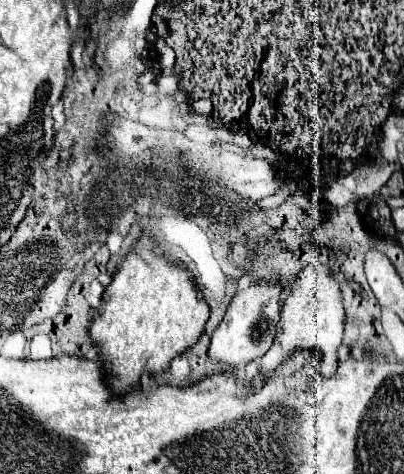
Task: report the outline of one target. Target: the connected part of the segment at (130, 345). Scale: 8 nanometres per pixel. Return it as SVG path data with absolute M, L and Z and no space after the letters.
M142 230L142 236L134 244L134 248L124 256L122 264L112 276L112 282L106 286L102 302L90 326L90 336L94 344L98 344L100 348L100 358L108 372L110 388L116 394L124 394L140 382L142 374L154 376L158 372L164 372L176 354L196 344L208 316L210 316L210 308L202 298L200 290L196 292L194 276L182 264L168 260L158 248L154 234L150 234L148 230Z

